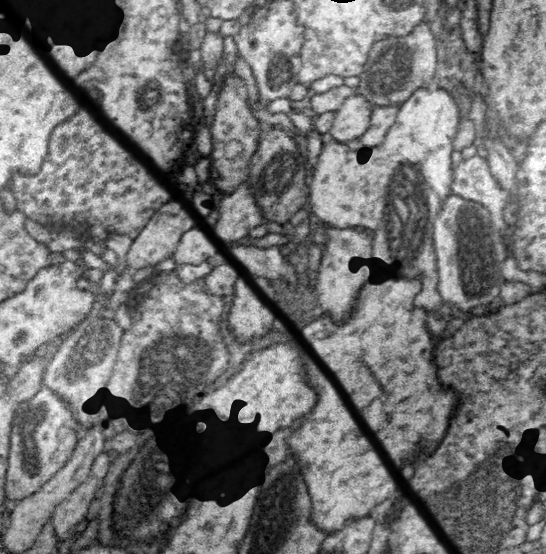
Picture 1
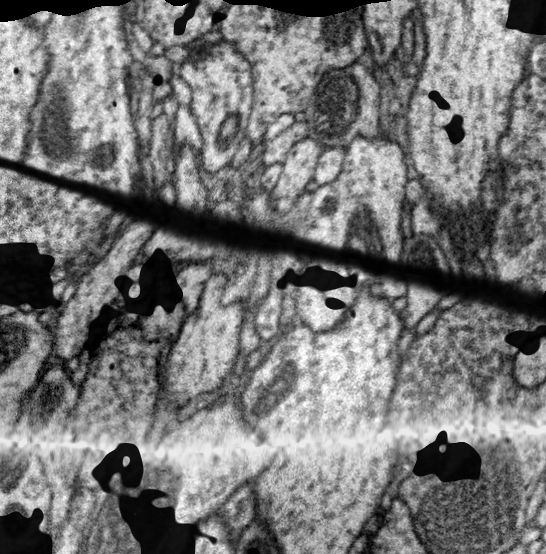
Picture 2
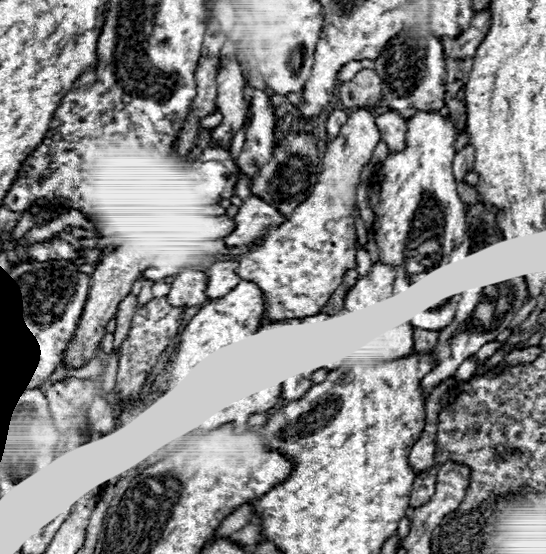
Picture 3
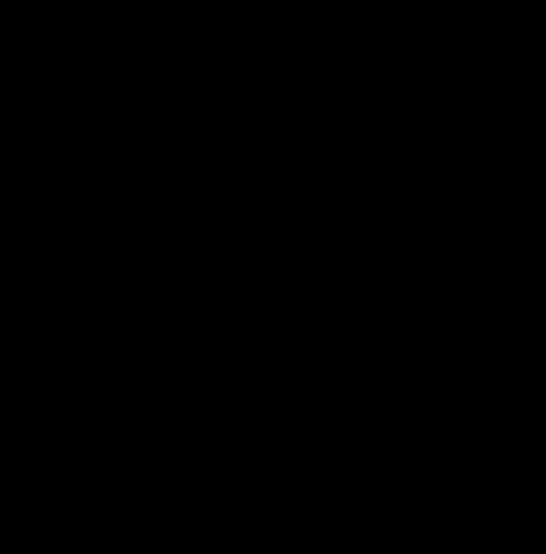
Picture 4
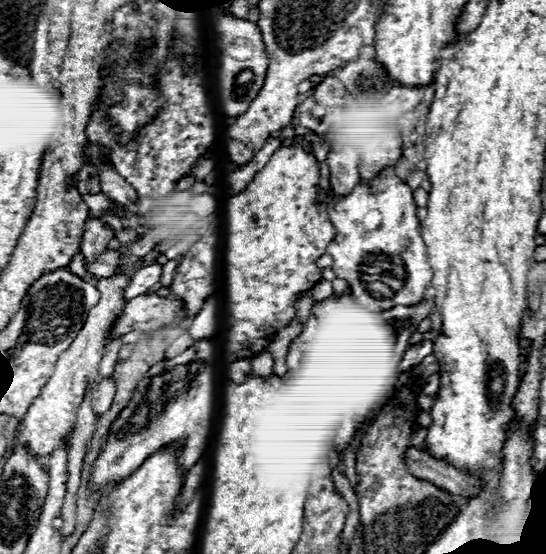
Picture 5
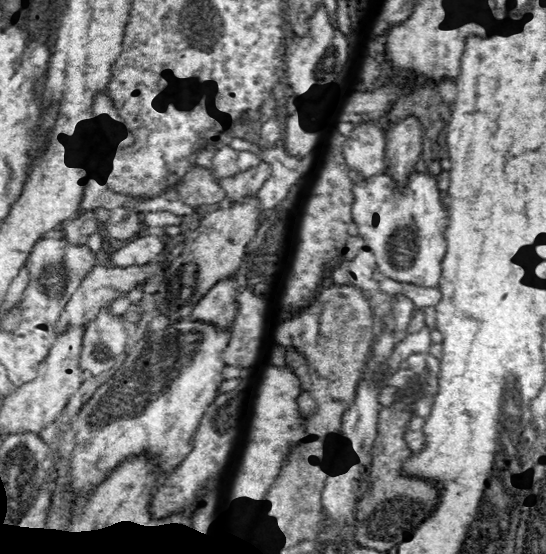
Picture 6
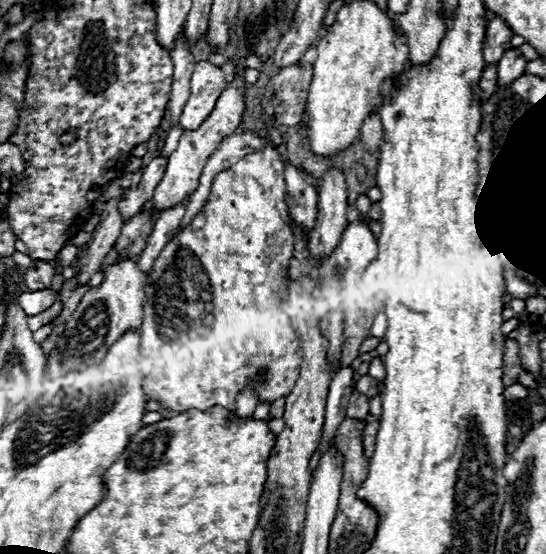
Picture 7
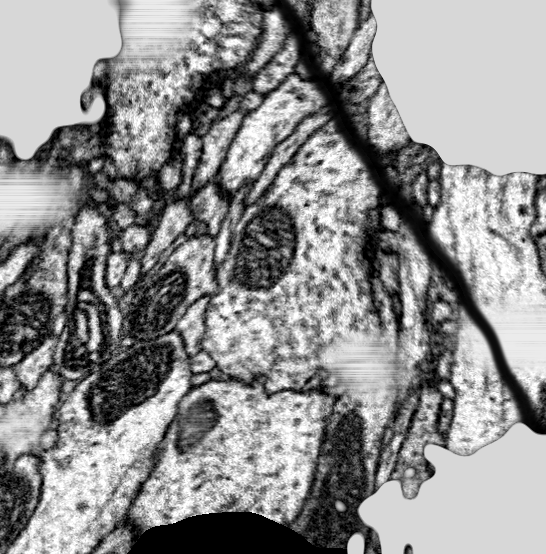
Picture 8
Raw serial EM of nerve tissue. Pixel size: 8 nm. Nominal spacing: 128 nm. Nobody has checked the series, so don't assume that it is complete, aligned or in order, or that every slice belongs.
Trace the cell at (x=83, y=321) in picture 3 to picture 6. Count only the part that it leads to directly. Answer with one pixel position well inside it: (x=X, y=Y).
(x=33, y=407)

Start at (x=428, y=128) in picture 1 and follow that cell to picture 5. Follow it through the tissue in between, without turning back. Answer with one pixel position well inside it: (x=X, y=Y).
(x=378, y=220)

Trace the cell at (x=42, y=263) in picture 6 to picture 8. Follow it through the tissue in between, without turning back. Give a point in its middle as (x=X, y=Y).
(x=1, y=383)

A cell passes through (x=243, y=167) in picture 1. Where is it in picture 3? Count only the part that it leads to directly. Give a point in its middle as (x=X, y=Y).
(x=260, y=142)

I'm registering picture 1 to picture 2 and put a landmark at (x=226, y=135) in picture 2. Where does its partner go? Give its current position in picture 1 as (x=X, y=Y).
(x=273, y=86)

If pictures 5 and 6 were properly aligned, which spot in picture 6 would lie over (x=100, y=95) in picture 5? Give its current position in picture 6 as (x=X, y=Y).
(x=120, y=58)

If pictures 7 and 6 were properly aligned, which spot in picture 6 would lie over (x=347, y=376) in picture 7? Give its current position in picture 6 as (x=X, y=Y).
(x=383, y=366)

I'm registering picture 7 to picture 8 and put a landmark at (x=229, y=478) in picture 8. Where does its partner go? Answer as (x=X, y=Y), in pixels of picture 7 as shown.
(x=166, y=528)

